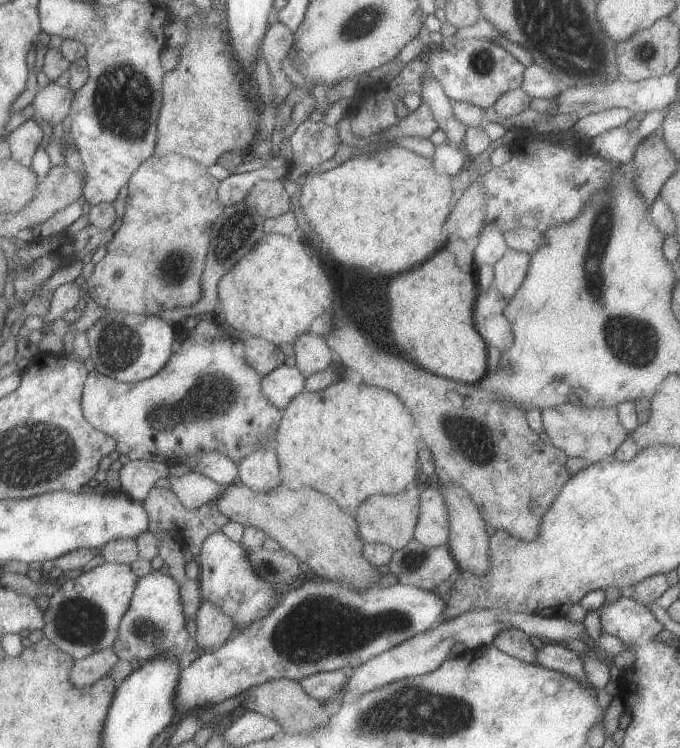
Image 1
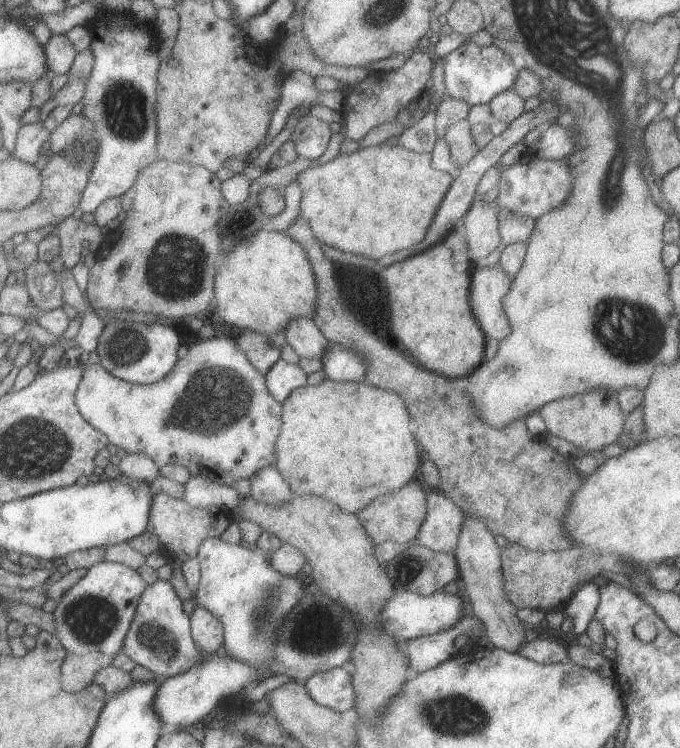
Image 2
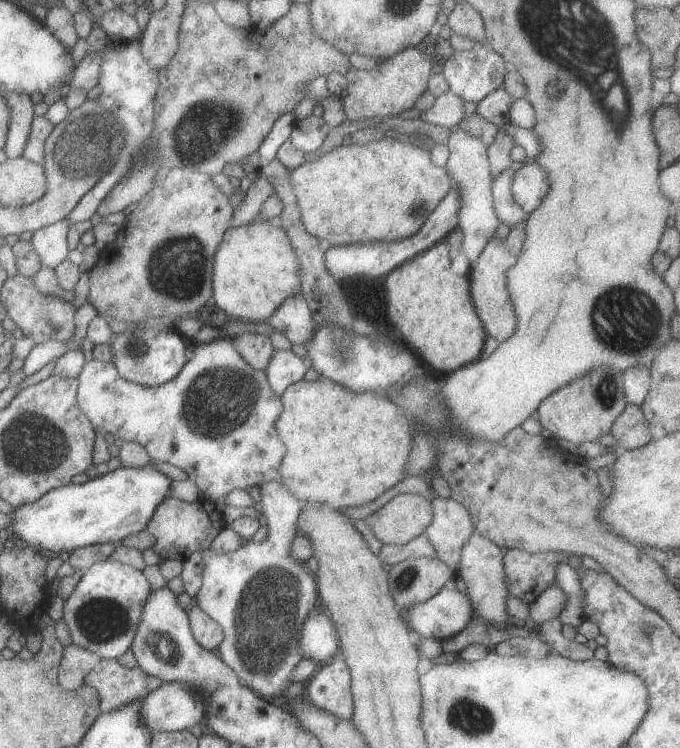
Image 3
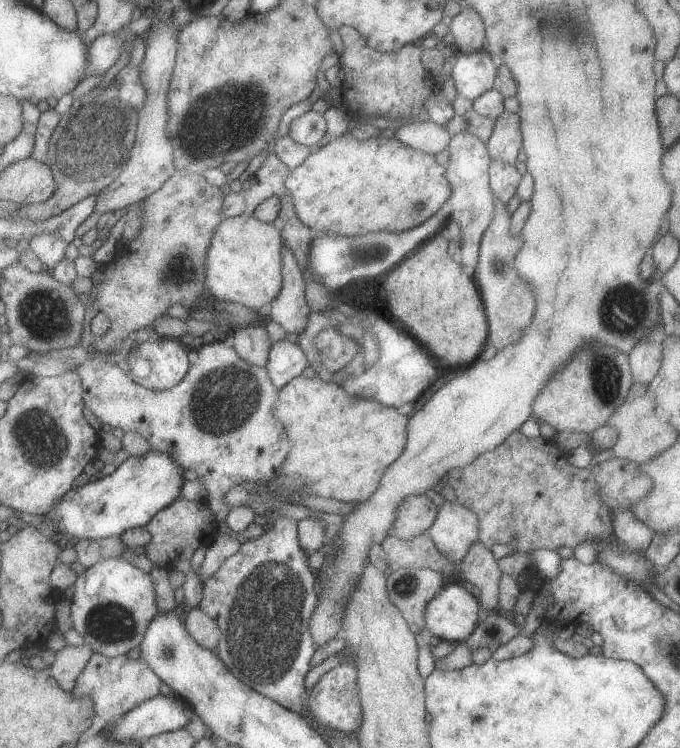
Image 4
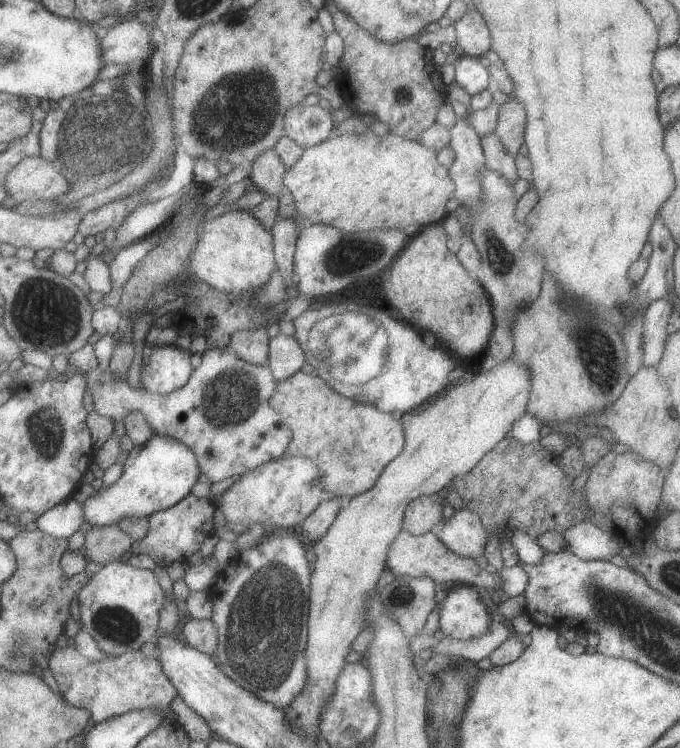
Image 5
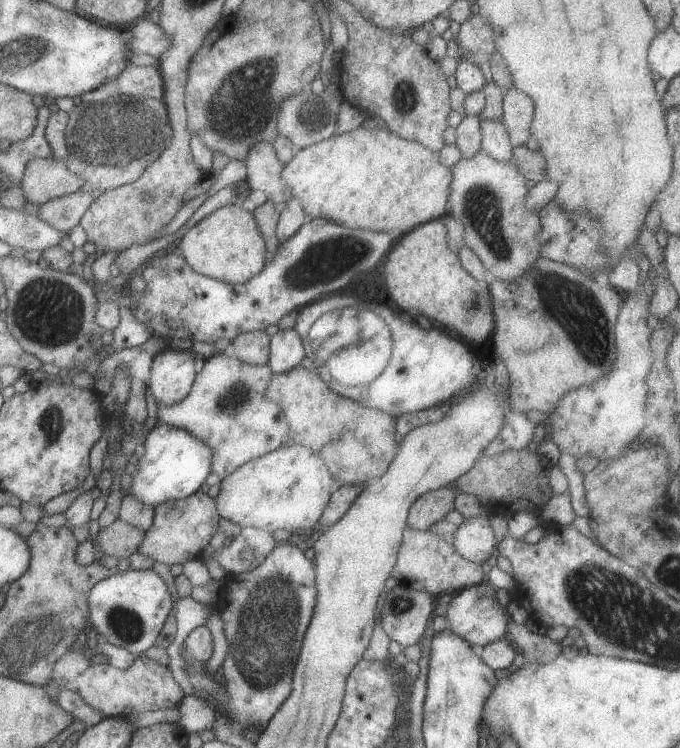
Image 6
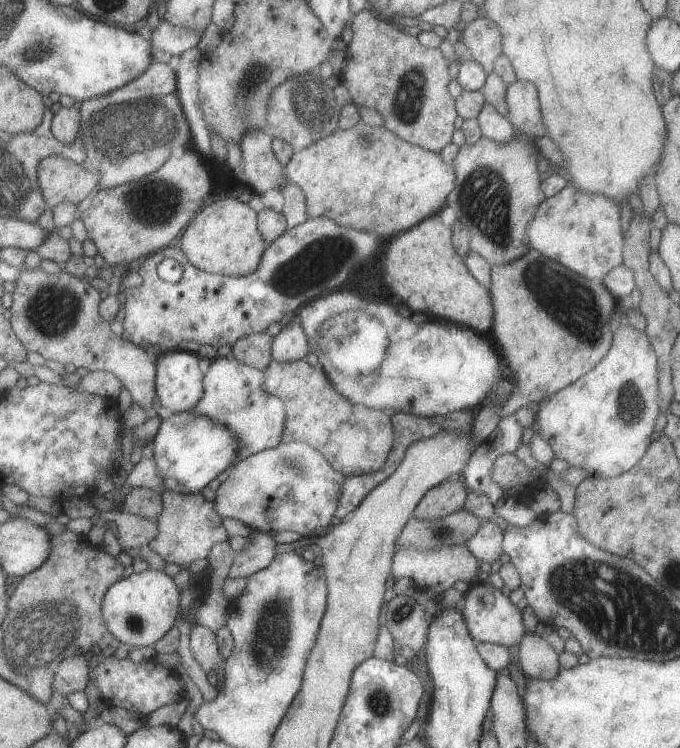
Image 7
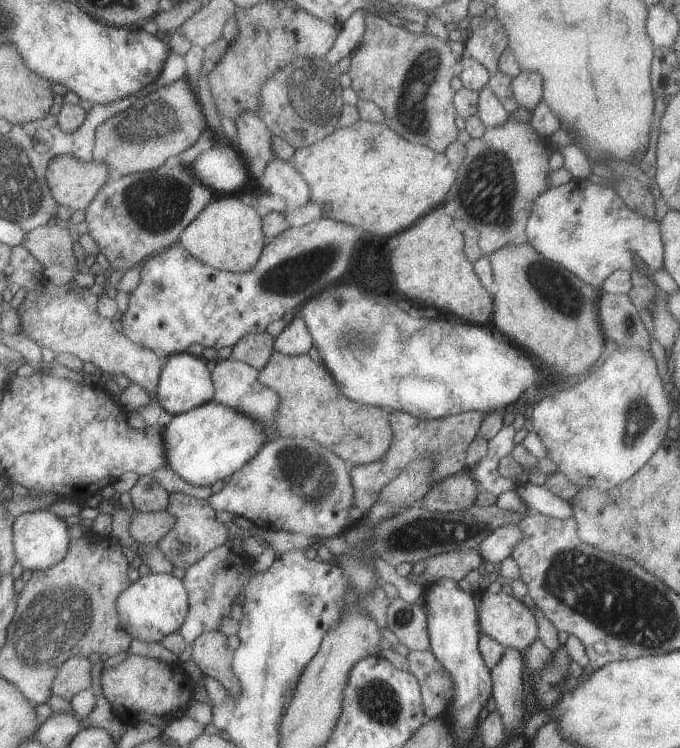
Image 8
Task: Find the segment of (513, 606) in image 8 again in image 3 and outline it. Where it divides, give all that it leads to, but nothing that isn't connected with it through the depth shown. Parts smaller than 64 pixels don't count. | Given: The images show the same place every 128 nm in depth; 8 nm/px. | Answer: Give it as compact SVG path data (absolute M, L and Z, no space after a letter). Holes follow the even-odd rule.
M453 585L440 588L431 599L417 603L401 616L415 634L440 641L455 636L475 618L470 598Z

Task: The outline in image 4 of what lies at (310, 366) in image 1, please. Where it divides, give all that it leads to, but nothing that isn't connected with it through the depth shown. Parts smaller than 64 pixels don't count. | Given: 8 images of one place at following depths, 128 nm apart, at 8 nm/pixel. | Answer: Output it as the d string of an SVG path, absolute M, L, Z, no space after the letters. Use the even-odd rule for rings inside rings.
M285 246L282 250L284 286L271 303L269 320L281 323L287 332L301 334L307 326L312 308L306 297L306 278L295 253Z

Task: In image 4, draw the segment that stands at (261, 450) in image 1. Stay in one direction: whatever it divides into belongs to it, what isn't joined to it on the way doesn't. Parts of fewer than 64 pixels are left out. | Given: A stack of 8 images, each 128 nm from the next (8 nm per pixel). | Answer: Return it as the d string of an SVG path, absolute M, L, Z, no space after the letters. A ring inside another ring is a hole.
M274 511L265 532L256 539L243 540L243 543L241 550L230 556L204 584L201 608L217 620L223 633L218 656L246 685L315 724L309 707L312 691L307 688L305 678L313 668L311 660L317 650L310 620L320 599L319 574L309 564L309 552L300 543L298 521L277 515Z

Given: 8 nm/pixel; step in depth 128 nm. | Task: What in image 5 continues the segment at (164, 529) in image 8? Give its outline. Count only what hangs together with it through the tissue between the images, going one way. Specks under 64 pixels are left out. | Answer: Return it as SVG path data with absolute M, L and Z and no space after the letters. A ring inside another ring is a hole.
M118 524L94 526L86 533L82 551L89 561L106 562L119 560L125 552L132 550L135 540Z

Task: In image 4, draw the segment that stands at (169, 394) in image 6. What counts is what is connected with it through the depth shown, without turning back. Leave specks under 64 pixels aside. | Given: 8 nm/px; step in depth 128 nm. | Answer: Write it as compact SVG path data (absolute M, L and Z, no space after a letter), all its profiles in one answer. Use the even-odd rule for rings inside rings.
M161 336L156 340L143 342L131 350L124 366L133 378L141 383L141 386L164 391L181 384L181 381L188 375L192 367L189 351L190 349L181 342L180 338Z

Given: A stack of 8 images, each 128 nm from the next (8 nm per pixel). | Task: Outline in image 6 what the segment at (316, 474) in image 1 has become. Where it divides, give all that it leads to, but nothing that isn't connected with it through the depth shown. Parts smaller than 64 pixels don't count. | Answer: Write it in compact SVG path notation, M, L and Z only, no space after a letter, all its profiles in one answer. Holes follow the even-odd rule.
M301 365L289 372L274 373L267 395L269 400L284 408L291 427L289 443L304 444L315 453L321 452L325 460L333 460L327 464L333 474L339 474L336 479L341 484L365 483L369 486L388 470L397 448L396 428L393 428L393 420L384 410L361 406L361 403L333 392L317 370L307 370Z

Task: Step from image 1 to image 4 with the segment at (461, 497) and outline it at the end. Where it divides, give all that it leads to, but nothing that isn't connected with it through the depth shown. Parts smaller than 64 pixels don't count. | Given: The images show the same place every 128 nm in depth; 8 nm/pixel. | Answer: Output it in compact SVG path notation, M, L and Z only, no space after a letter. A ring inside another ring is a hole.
M477 541L468 548L461 562L459 572L461 579L471 582L479 589L477 599L482 612L497 611L498 580L502 574L490 549Z

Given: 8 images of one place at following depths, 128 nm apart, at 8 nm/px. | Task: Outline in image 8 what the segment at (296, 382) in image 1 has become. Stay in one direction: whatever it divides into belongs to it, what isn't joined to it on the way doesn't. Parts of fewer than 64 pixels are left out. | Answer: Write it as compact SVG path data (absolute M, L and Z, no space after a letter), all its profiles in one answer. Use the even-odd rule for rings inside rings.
M299 312L276 338L276 350L289 356L307 354L313 346L312 332Z

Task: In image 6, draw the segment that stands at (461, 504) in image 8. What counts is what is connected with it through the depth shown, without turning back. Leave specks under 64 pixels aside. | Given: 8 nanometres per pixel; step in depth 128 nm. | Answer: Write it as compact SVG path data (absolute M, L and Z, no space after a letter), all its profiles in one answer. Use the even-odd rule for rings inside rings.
M443 486L437 490L424 492L408 511L407 526L420 531L427 531L433 523L443 519L453 510L453 499L457 491L452 486Z

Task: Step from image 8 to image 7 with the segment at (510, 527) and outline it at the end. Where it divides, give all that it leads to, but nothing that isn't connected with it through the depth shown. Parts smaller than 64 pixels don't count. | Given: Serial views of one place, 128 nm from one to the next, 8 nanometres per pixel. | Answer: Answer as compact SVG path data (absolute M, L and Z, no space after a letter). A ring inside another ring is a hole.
M485 520L477 529L465 546L469 552L479 561L486 563L487 566L498 560L502 552L502 538L504 530L496 523Z

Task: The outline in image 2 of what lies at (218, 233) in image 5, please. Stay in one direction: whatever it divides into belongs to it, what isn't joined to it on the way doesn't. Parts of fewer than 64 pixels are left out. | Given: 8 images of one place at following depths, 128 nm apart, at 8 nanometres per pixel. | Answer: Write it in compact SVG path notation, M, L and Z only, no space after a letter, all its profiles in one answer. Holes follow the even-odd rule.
M261 229L250 239L243 239L236 247L227 251L216 274L215 304L218 314L230 325L237 326L243 332L238 343L256 365L259 372L265 375L282 357L282 348L267 338L266 334L284 332L290 322L299 317L316 315L318 299L318 282L304 245L297 242L286 232Z

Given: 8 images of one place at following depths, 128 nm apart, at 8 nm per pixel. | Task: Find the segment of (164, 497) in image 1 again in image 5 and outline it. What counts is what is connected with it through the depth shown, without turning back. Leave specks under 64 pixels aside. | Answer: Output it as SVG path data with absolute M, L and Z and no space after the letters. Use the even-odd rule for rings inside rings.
M191 493L175 506L152 514L149 534L144 540L134 543L132 554L152 556L158 566L162 567L168 567L177 561L187 562L197 551L202 550L213 534L213 518L217 508L219 506L213 498L197 498Z

